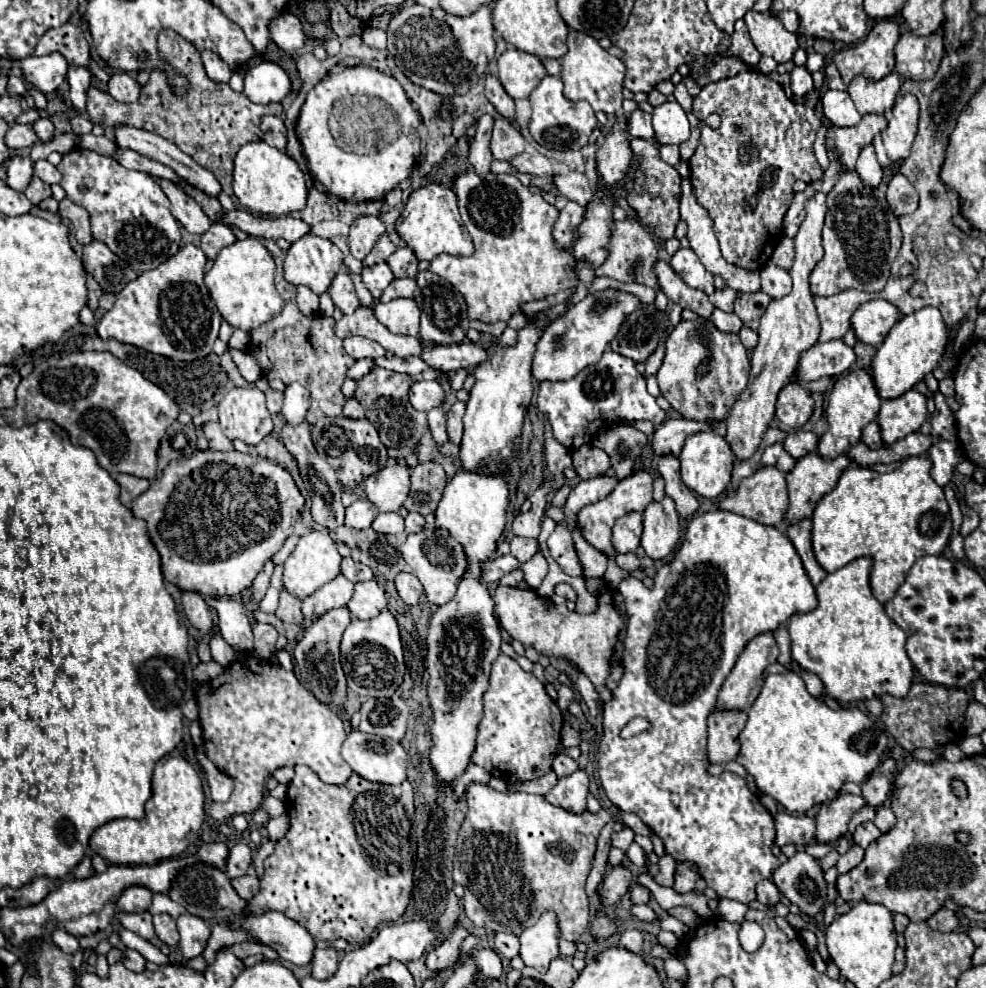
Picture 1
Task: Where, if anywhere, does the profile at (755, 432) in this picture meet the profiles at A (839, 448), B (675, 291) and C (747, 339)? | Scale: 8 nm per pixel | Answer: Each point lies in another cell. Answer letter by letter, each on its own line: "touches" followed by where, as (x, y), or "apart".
A: apart
B: apart
C: touches (756, 343)

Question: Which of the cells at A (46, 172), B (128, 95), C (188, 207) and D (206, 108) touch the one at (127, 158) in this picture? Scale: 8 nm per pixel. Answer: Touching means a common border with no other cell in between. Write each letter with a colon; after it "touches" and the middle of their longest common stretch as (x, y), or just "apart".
A: apart
B: apart
C: touches (170, 181)
D: apart

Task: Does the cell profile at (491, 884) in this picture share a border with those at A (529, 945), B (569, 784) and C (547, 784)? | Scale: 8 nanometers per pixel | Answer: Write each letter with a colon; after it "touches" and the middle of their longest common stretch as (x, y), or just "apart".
A: touches (538, 919)
B: touches (563, 808)
C: touches (527, 792)

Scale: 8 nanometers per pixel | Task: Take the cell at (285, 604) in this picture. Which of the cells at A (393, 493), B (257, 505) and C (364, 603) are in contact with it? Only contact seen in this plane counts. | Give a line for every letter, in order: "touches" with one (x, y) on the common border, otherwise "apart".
A: apart
B: apart
C: apart

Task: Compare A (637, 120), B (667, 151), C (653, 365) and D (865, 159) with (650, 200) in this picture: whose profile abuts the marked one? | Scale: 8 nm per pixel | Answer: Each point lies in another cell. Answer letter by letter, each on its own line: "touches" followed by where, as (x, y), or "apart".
A: touches (642, 138)
B: touches (662, 159)
C: apart
D: apart

